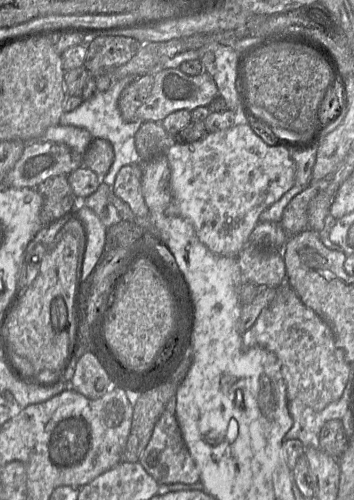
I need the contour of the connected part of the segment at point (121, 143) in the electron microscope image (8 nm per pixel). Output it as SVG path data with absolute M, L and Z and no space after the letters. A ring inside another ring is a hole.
M123 78L114 82L107 91L99 92L91 99L83 101L81 105L73 111L63 112L60 118L60 124L62 125L70 125L86 129L93 139L104 139L111 143L114 150L113 163L107 174L102 177L102 182L109 187L114 186L116 175L123 166L143 163L135 145L135 135L141 127L142 121L124 121L118 107L118 100L121 92L133 80L135 79Z

